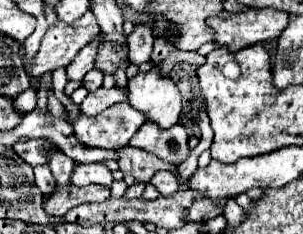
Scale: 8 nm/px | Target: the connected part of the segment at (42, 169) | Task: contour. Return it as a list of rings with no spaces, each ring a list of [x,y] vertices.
[[[37,166],[37,168],[35,168],[35,184],[39,186],[39,190],[41,190],[45,196],[53,192],[55,180],[53,180],[53,174],[51,174],[49,166]]]

